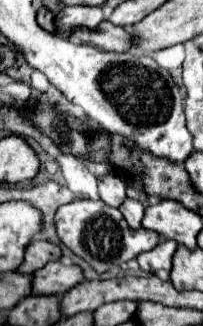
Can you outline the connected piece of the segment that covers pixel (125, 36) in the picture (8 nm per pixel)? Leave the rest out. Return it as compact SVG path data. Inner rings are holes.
M102 21L96 29L74 29L72 39L82 39L88 45L96 45L104 51L128 51L132 49L134 37L124 27L112 25L110 21Z

